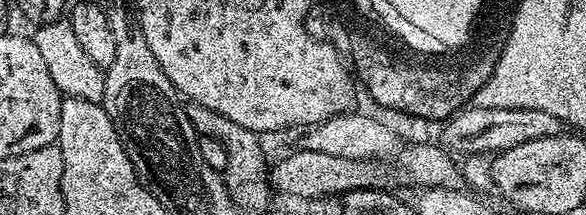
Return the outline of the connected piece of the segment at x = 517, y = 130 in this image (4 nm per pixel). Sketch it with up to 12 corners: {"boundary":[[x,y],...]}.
{"boundary":[[546,110],[457,112],[443,128],[453,153],[499,154],[566,132]]}

